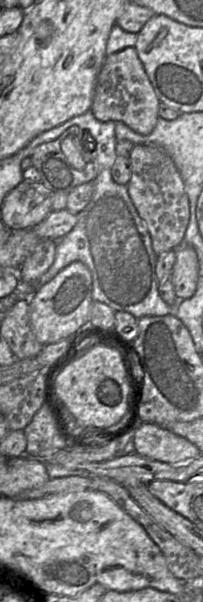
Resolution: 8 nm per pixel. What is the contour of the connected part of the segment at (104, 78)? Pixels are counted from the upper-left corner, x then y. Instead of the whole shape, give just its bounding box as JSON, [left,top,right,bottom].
[91,47,159,134]

